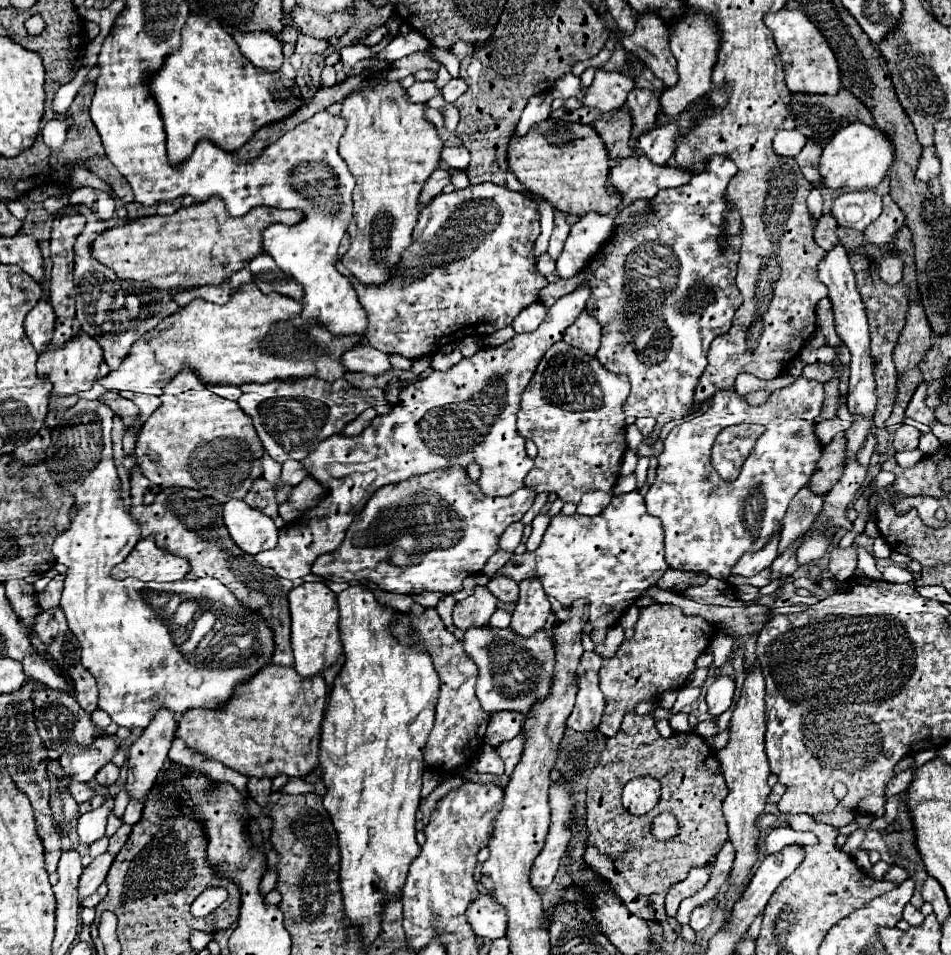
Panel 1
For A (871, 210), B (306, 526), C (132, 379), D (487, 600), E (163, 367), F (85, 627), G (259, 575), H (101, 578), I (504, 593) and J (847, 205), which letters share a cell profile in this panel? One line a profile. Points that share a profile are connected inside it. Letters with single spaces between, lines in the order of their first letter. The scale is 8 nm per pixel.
A J
B
C E
D
F H
G
I

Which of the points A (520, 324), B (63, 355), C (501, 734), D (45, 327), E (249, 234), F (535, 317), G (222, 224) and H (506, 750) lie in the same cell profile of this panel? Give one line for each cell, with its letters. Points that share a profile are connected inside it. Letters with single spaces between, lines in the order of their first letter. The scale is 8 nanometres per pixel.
A F
B
C
D
E G
H

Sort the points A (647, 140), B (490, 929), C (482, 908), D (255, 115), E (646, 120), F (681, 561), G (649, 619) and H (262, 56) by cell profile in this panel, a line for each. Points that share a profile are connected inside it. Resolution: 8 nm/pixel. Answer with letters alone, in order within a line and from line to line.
A
B C
D
E
F
G
H

